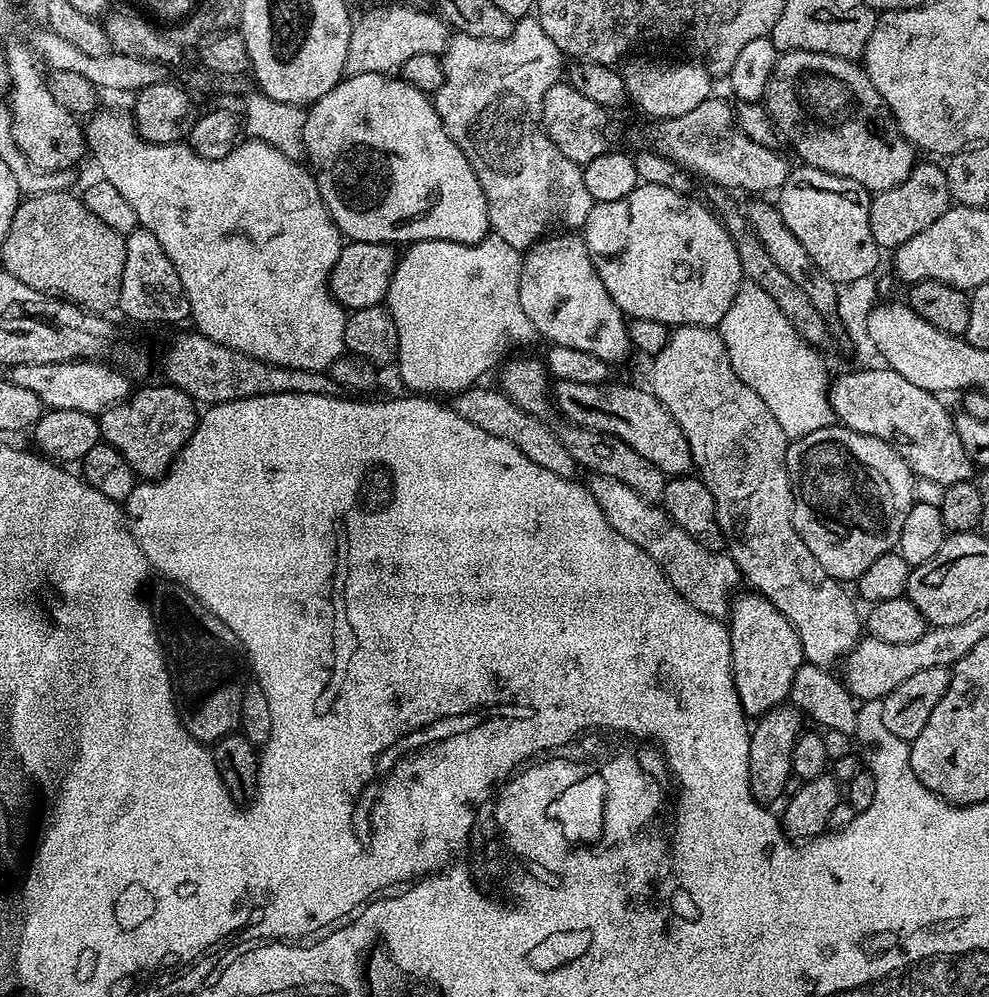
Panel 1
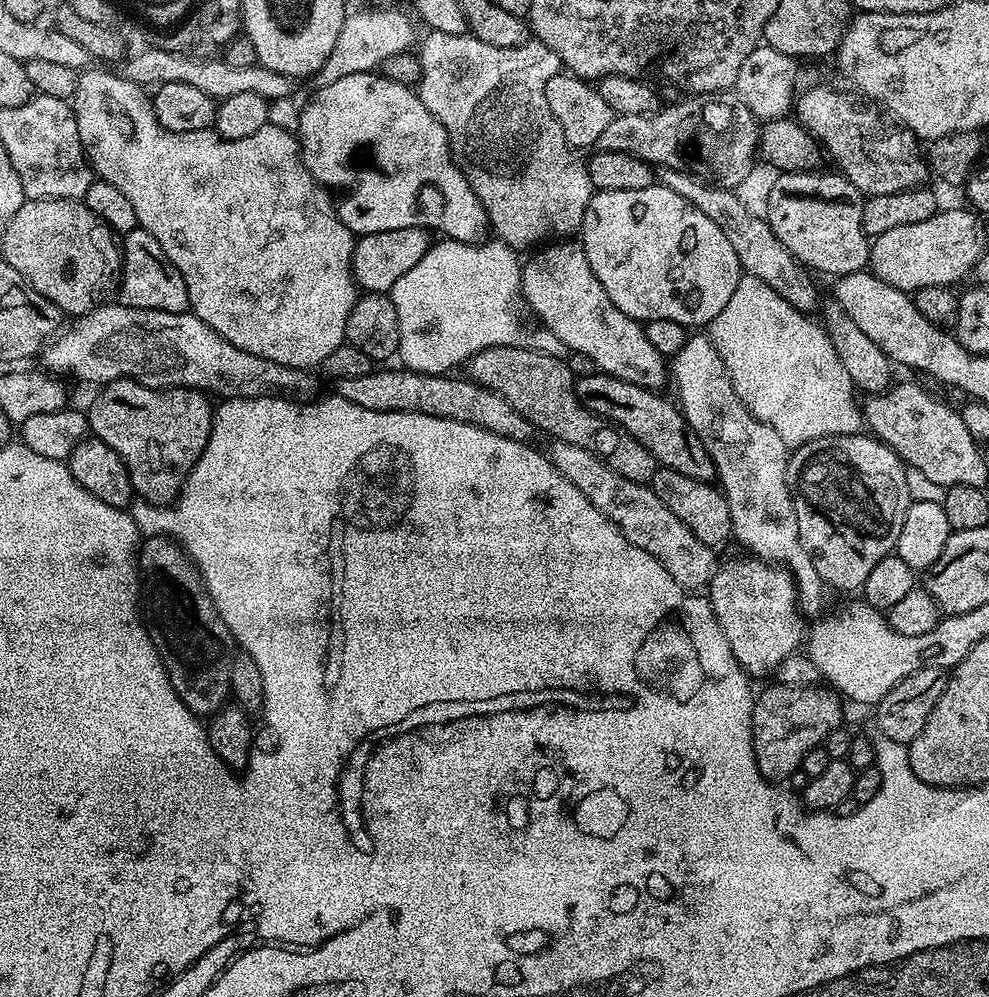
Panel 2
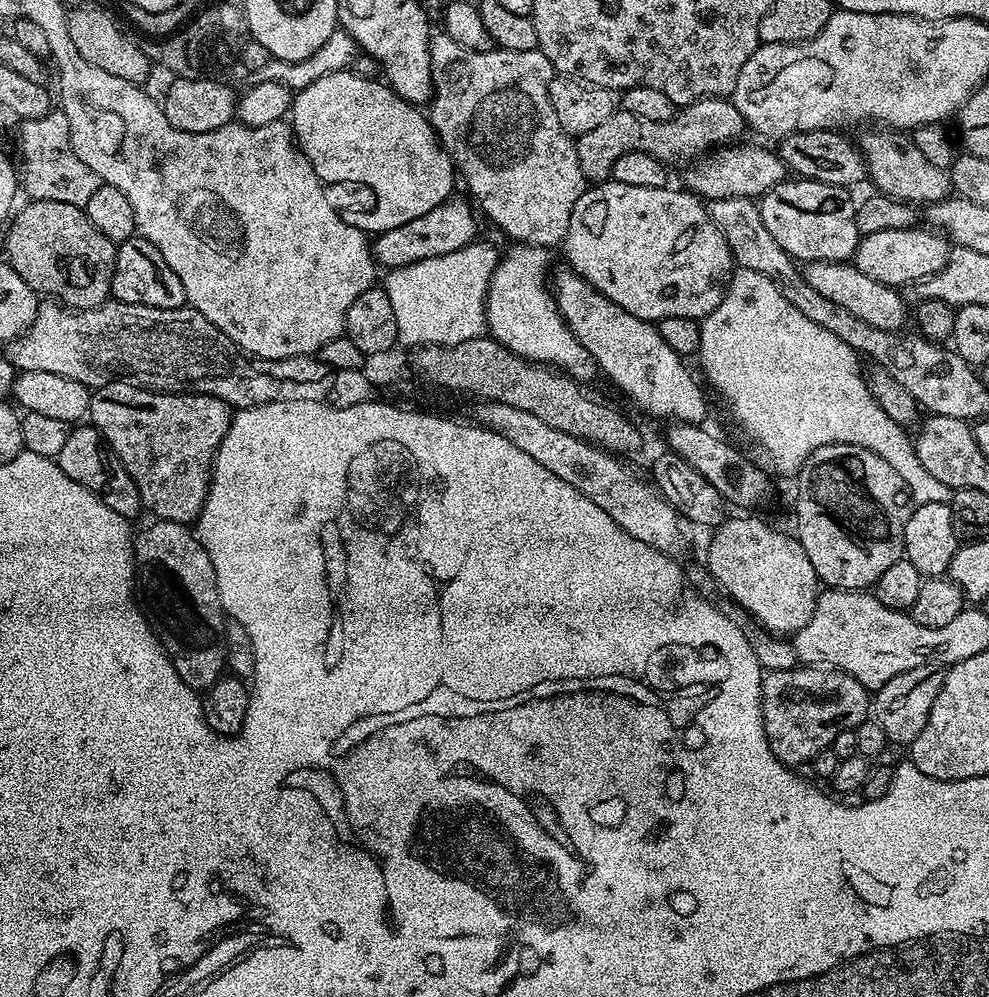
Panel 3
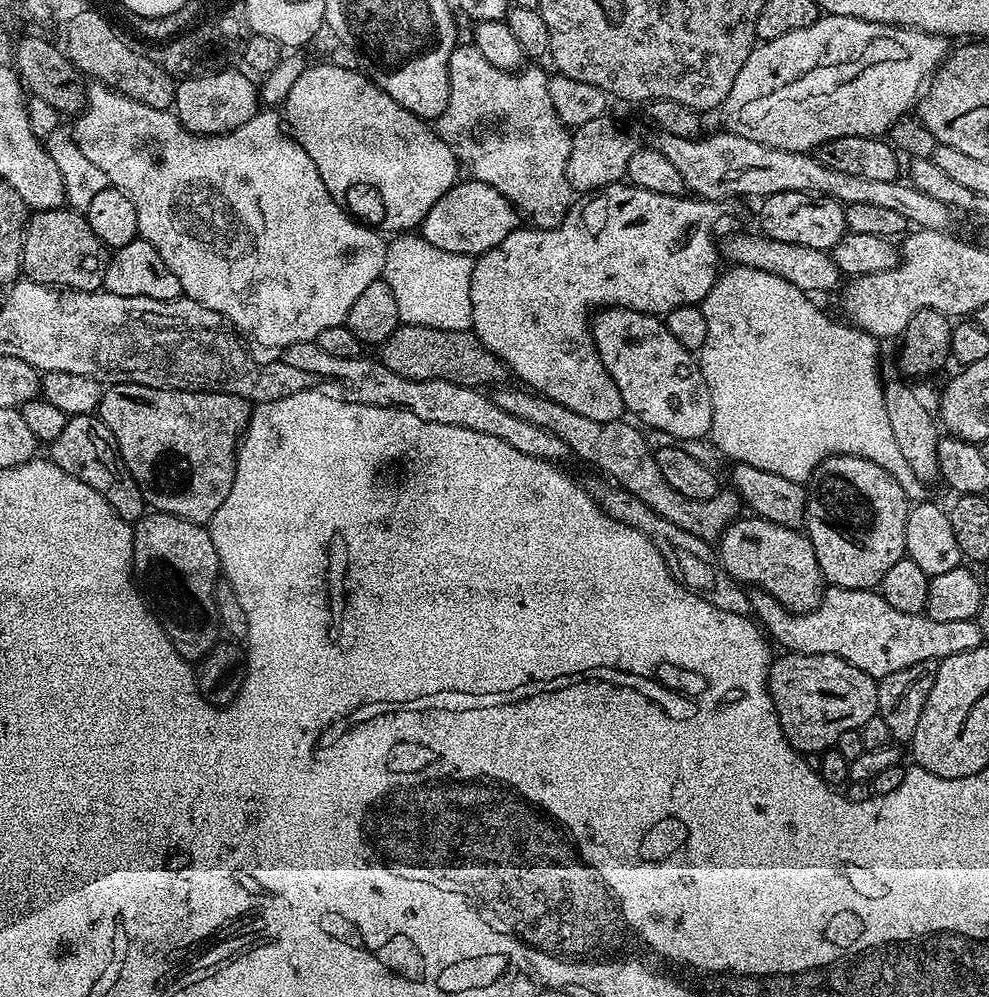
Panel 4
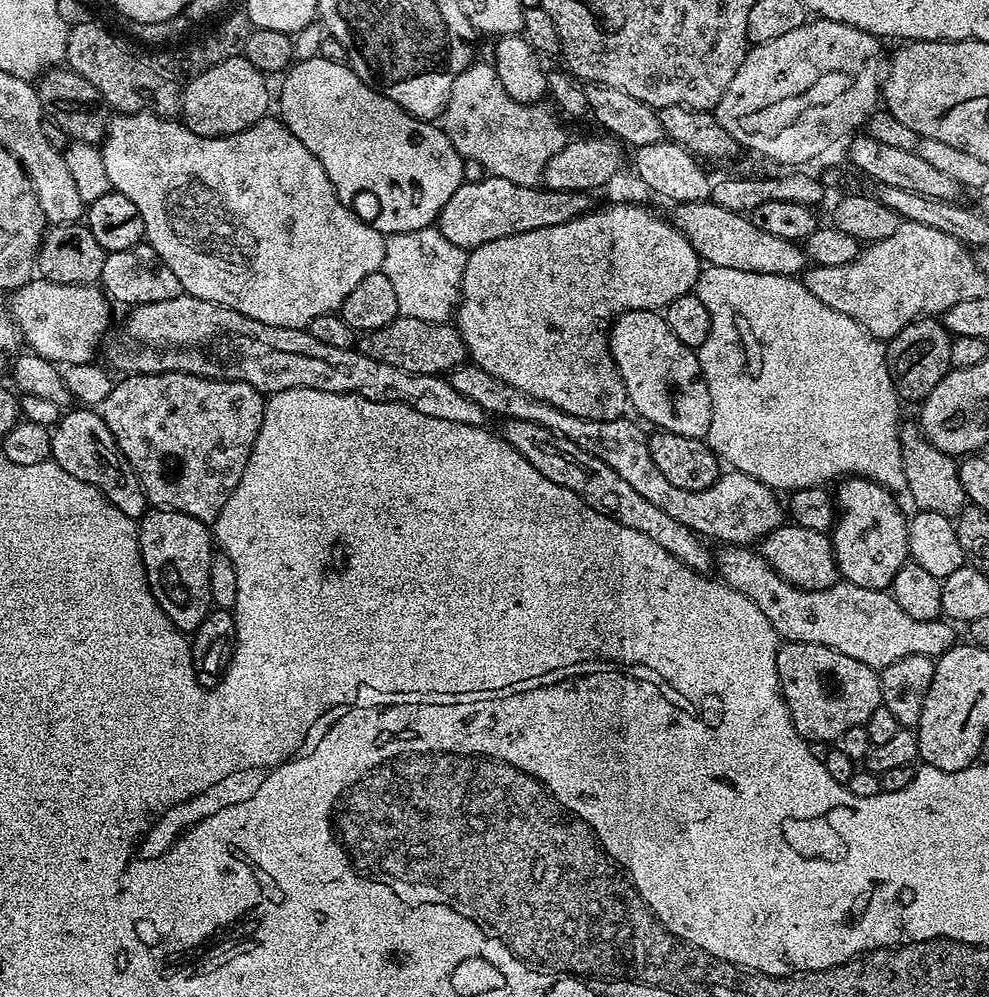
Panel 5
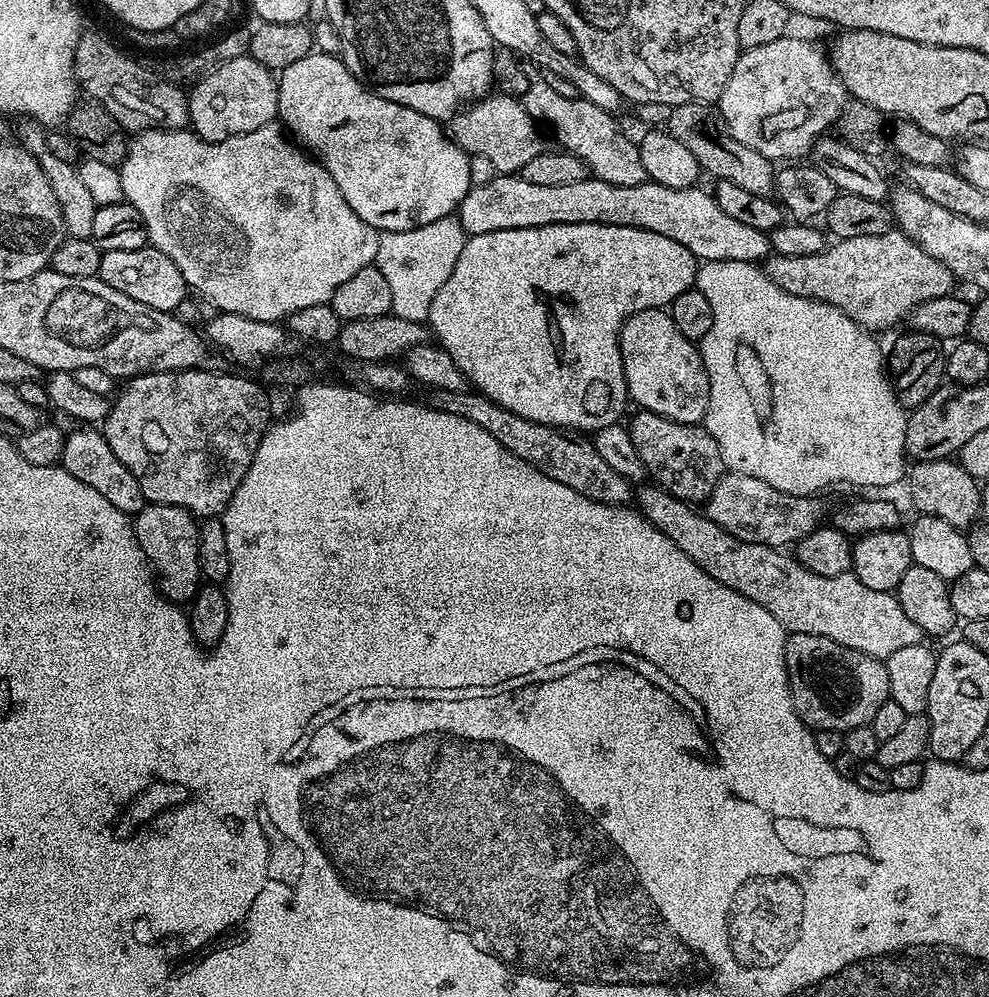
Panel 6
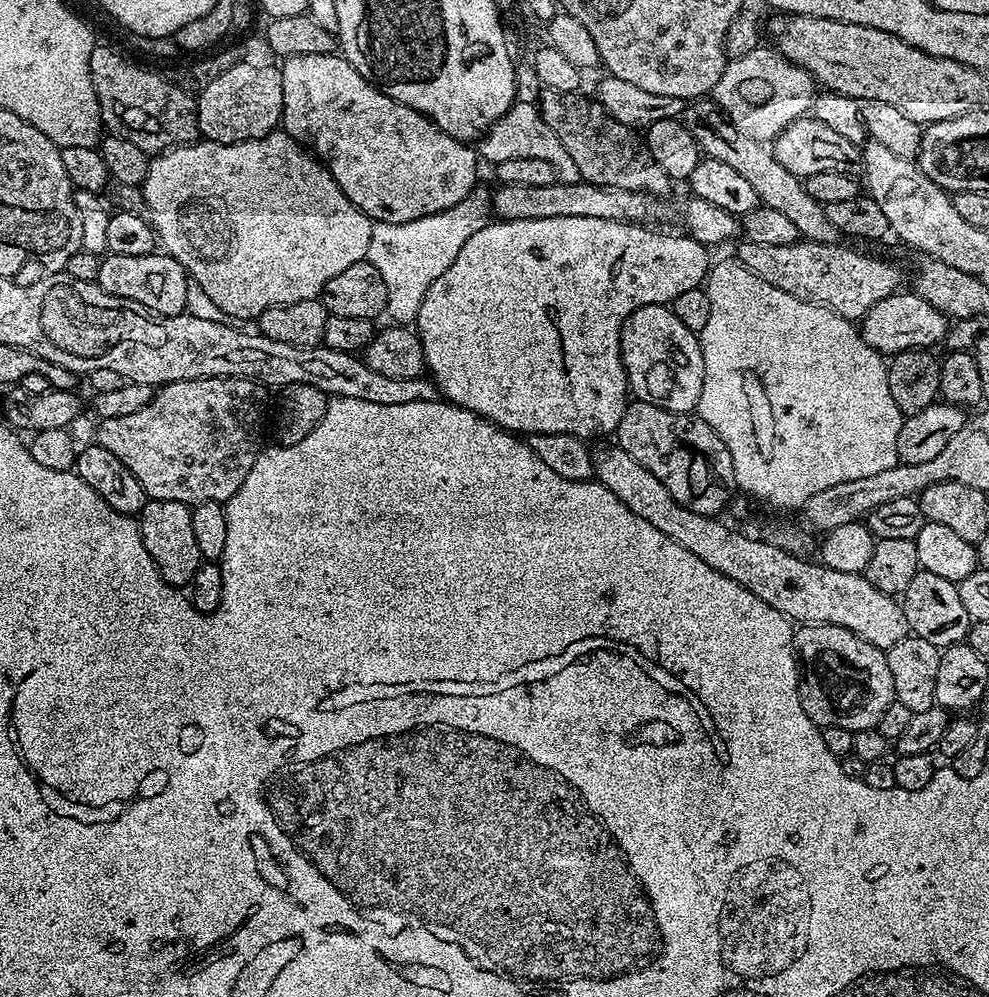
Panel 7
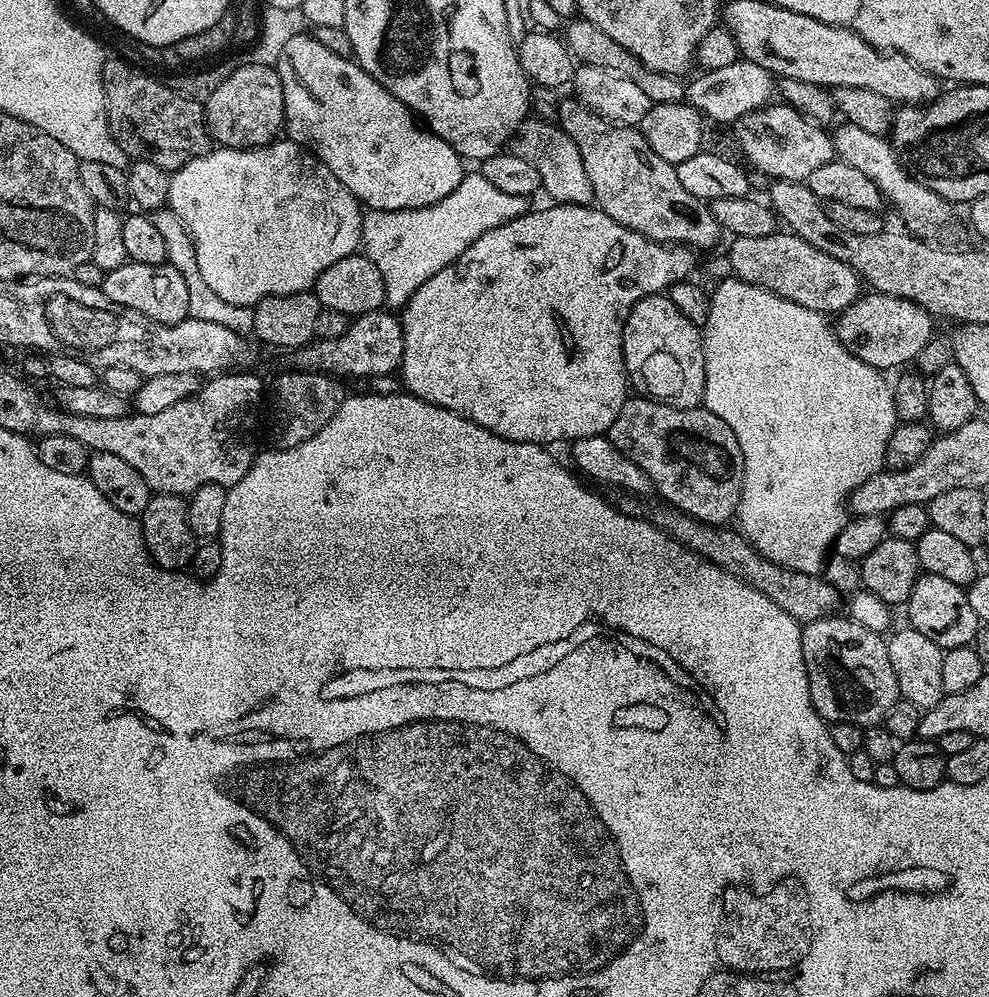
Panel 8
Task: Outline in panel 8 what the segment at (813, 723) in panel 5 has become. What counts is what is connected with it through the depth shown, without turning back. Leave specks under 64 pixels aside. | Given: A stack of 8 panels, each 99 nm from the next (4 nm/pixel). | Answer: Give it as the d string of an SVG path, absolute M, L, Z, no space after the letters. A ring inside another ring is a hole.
M829 614L821 620L811 620L810 623L803 625L800 630L802 638L802 658L806 662L806 678L810 686L810 698L814 702L814 710L818 710L818 714L822 719L827 720L829 725L836 723L854 723L861 726L876 726L883 721L884 715L896 705L896 701L901 699L898 690L898 678L894 678L894 666L890 666L890 654L888 653L887 639L881 633L870 630L866 626L862 626L857 620L849 618L847 615Z

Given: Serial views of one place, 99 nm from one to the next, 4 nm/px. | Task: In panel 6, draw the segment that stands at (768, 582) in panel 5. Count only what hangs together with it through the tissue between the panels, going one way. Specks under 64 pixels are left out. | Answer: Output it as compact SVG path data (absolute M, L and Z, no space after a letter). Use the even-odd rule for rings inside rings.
M651 487L635 493L634 504L640 515L670 538L682 554L689 556L699 571L770 610L770 614L782 622L785 633L825 636L850 650L877 658L887 658L894 650L902 650L902 646L921 643L920 628L906 618L906 610L902 610L893 593L862 586L851 571L837 576L814 574L814 570L806 570L795 555L779 548L742 542L722 530L722 526L703 511L696 509L695 512L689 501L671 496L662 487Z

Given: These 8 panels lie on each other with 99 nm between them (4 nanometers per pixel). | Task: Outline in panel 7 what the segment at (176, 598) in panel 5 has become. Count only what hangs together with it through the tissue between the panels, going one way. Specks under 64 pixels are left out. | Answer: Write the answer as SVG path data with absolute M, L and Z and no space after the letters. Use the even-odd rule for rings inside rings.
M145 499L138 514L138 523L142 542L163 580L177 586L188 585L190 578L194 578L201 571L199 568L202 565L198 541L194 538L192 508L173 500Z

